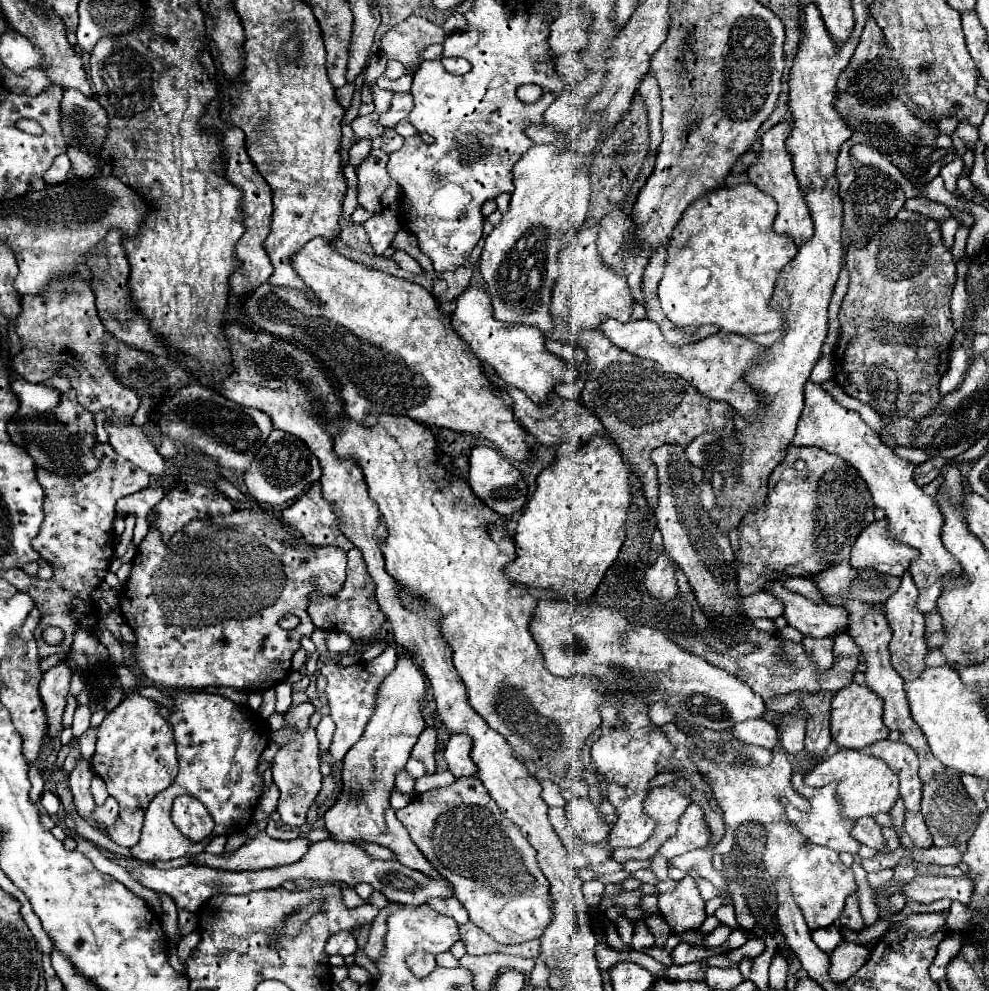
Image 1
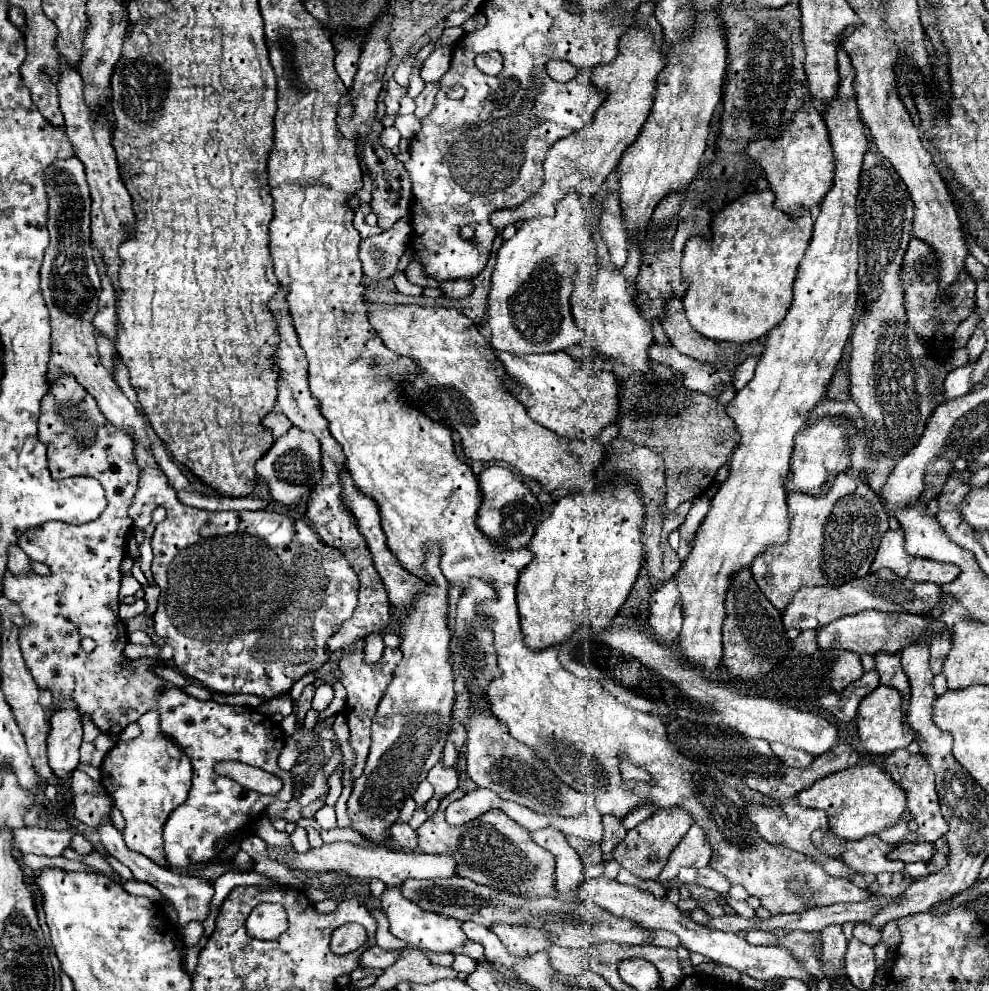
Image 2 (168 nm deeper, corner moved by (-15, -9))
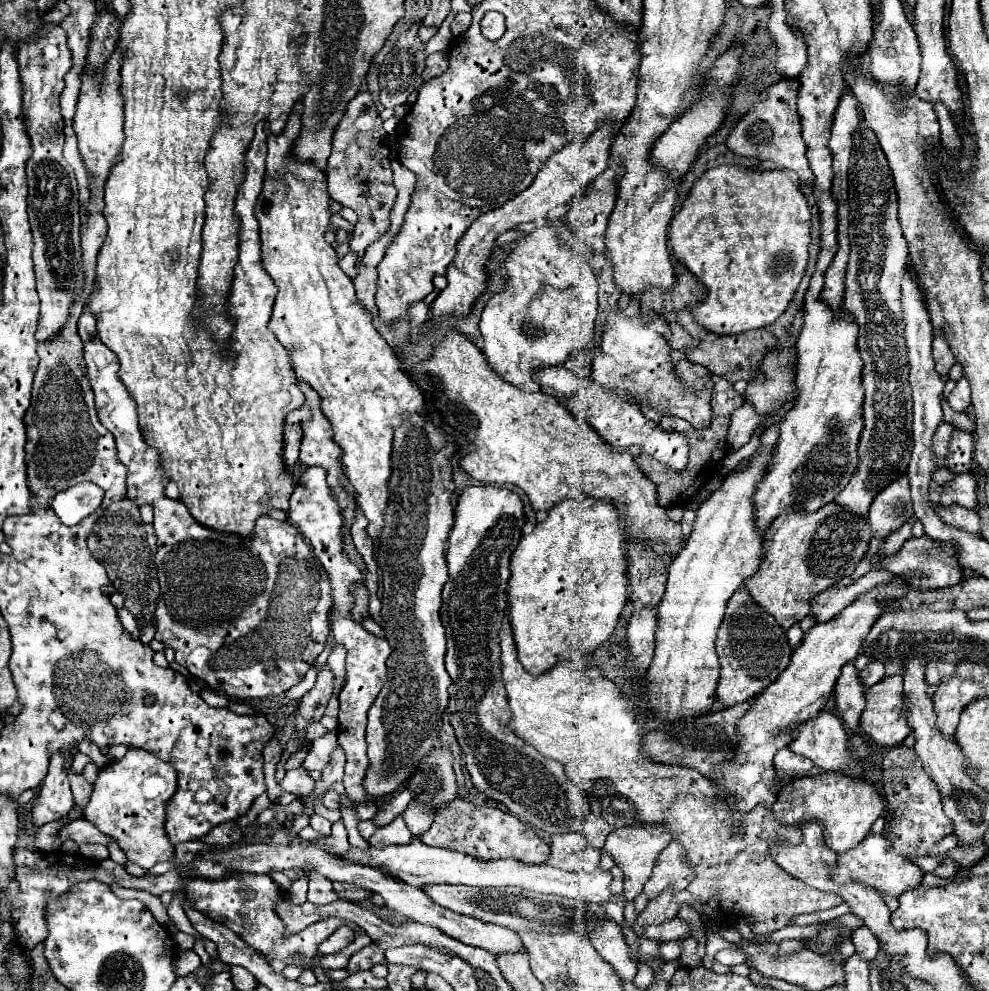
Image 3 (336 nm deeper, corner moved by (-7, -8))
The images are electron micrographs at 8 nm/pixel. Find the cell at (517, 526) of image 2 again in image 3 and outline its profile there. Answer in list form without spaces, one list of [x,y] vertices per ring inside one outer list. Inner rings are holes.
[[[476,485],[468,487],[456,505],[456,521],[448,539],[448,571],[450,579],[442,589],[442,605],[440,618],[446,627],[448,653],[446,653],[446,671],[452,677],[450,685],[450,703],[448,717],[456,731],[458,743],[466,755],[466,769],[474,781],[474,785],[484,791],[488,797],[504,803],[510,813],[520,815],[520,819],[528,821],[532,827],[558,835],[558,833],[576,833],[582,831],[586,815],[590,813],[590,803],[586,793],[568,779],[564,765],[556,763],[544,755],[540,755],[532,745],[520,739],[510,727],[508,719],[512,719],[508,711],[502,671],[500,671],[500,627],[506,611],[506,585],[510,577],[510,555],[514,553],[524,525],[524,511],[520,497],[504,487],[494,485]]]

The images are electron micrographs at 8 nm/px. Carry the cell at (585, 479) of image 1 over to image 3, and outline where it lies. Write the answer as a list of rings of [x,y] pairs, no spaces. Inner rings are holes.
[[[564,499],[562,503],[558,503],[556,507],[552,507],[548,511],[546,521],[538,523],[534,527],[532,533],[524,535],[510,559],[510,581],[508,581],[508,591],[506,591],[506,599],[508,599],[508,617],[510,617],[510,625],[512,625],[512,633],[514,633],[514,641],[516,641],[516,649],[518,649],[518,659],[524,665],[524,669],[530,675],[542,675],[542,671],[550,671],[558,661],[566,661],[566,659],[582,659],[590,653],[594,653],[614,631],[618,617],[622,613],[622,607],[626,603],[626,595],[628,595],[628,581],[626,581],[626,541],[624,541],[624,529],[618,521],[618,511],[612,503],[608,503],[606,499],[586,499],[586,501],[576,501],[576,499]]]

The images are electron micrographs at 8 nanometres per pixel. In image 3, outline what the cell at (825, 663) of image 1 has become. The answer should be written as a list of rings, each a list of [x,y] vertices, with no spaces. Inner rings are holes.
[[[852,663],[844,665],[842,675],[840,675],[836,689],[834,689],[834,697],[836,697],[836,705],[838,705],[838,711],[844,719],[844,723],[852,731],[856,731],[860,727],[860,713],[866,707],[864,693],[866,693],[866,689],[860,683],[856,667]]]

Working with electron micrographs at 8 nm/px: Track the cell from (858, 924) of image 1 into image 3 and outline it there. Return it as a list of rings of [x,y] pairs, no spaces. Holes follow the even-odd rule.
[[[860,927],[852,933],[852,943],[856,947],[856,953],[862,955],[862,959],[872,961],[878,953],[878,939],[874,937],[874,933],[868,927]]]

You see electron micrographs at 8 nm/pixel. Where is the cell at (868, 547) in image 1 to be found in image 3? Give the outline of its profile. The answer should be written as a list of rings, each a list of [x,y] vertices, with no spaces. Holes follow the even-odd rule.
[[[918,537],[918,539],[908,539],[902,549],[896,555],[886,555],[882,557],[882,567],[892,571],[894,575],[912,575],[914,579],[918,579],[918,587],[922,591],[928,589],[940,589],[940,587],[952,587],[952,583],[960,583],[962,581],[962,567],[956,559],[956,549],[952,545],[946,543],[936,543],[934,539]],[[952,581],[952,583],[950,583]]]

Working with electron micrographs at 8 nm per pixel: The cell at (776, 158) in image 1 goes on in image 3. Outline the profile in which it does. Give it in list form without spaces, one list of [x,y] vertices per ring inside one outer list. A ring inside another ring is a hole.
[[[780,79],[774,85],[768,87],[768,97],[758,101],[730,131],[726,145],[736,155],[746,157],[758,157],[774,161],[776,165],[784,169],[798,171],[798,177],[802,183],[812,181],[810,165],[806,159],[806,143],[802,139],[802,123],[800,115],[796,111],[796,95],[798,95],[800,81],[798,79]]]

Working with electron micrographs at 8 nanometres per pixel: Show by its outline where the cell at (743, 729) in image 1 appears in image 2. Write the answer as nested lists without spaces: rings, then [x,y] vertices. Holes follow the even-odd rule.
[[[772,742],[770,748],[772,748],[772,752],[774,752],[784,764],[788,764],[788,766],[806,768],[806,766],[814,760],[814,756],[808,756],[808,752],[804,752],[804,750],[796,750],[796,748],[790,748],[790,746],[780,744],[780,742]]]

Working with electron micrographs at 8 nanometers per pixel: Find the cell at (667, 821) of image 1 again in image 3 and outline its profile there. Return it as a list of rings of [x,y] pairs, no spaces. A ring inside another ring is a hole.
[[[632,825],[632,827],[620,827],[614,829],[606,843],[604,843],[604,853],[608,853],[616,865],[624,871],[624,901],[632,901],[644,887],[644,883],[652,875],[654,861],[658,853],[672,841],[672,833],[666,831],[662,825]]]

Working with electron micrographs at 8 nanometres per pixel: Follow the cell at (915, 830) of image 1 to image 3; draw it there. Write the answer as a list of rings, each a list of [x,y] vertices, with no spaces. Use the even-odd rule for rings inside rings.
[[[944,859],[940,865],[938,865],[938,869],[934,869],[934,875],[936,877],[942,877],[942,879],[948,879],[948,877],[952,877],[956,871],[960,869],[960,865],[954,861],[954,859]]]

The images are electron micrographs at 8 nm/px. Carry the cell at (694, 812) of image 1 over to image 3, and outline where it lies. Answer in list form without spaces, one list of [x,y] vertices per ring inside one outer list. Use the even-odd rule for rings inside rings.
[[[670,841],[666,849],[656,859],[656,867],[652,871],[650,881],[644,885],[644,893],[648,899],[658,897],[664,889],[682,891],[694,879],[692,869],[682,857],[682,845],[678,841]]]

